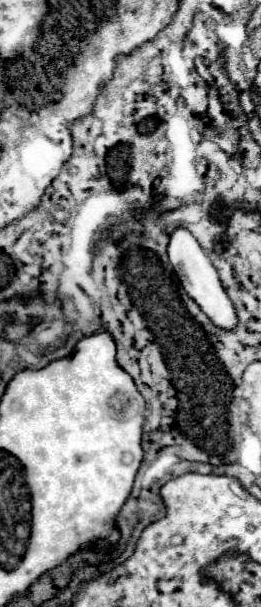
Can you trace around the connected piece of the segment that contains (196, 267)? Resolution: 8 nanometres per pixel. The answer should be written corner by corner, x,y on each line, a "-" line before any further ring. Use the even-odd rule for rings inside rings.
175,227
173,233
169,235
169,261
183,285
183,289
187,291
187,295
205,311
205,315
221,329
233,329
237,325
237,317
235,317
235,307
231,303
231,299
227,297
221,281
219,281
219,273
213,267
213,261
209,257
209,253
197,243
197,239
193,237
191,231
187,231
185,227

